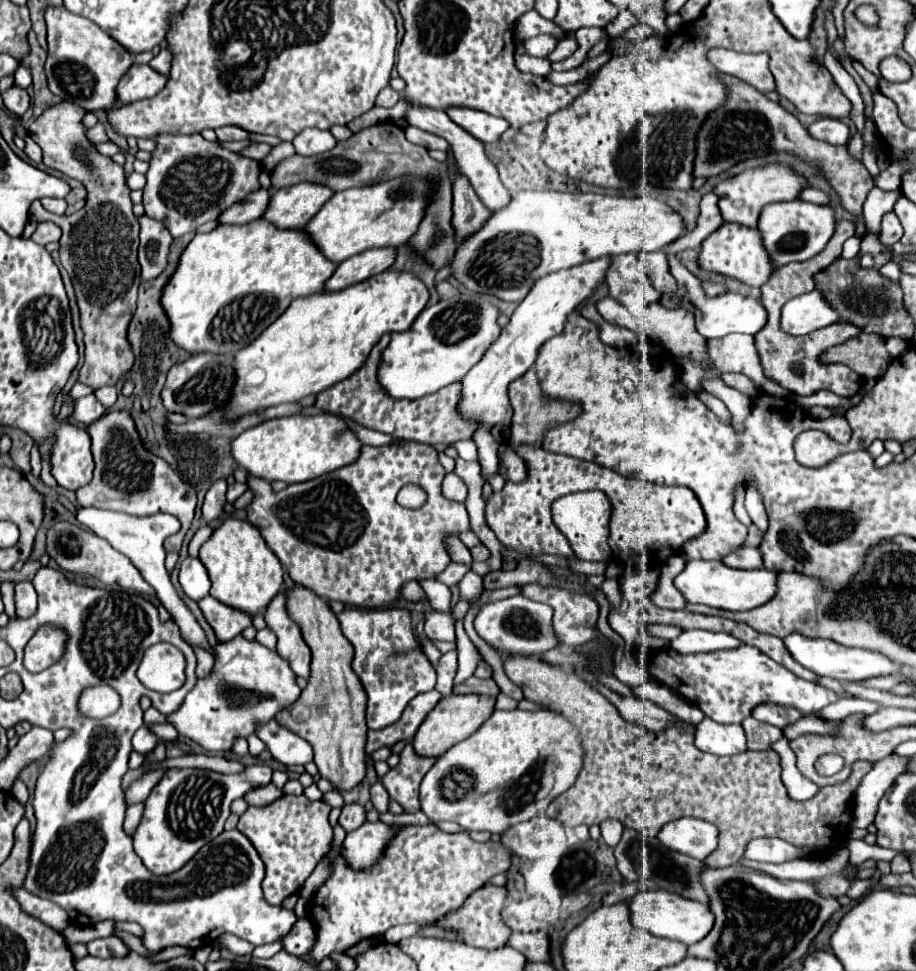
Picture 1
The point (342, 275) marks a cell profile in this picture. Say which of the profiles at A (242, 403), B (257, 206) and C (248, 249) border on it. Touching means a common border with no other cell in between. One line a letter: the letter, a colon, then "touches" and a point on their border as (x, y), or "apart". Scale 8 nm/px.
A: touches (356, 283)
B: apart
C: touches (330, 277)

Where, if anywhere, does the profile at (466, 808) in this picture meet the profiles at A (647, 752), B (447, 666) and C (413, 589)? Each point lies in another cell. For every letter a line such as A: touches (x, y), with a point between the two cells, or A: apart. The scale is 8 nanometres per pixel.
A: touches (578, 735)
B: apart
C: apart

